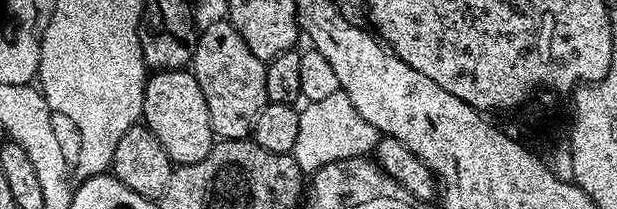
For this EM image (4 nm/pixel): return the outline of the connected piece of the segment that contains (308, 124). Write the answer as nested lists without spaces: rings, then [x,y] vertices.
[[[340,92],[325,100],[307,102],[304,107],[299,110],[297,144],[293,151],[304,175],[311,176],[333,161],[370,155],[378,146],[381,137],[379,130],[373,128],[373,124],[369,124],[369,120],[365,120],[357,108],[353,108],[353,100],[349,100],[347,94]]]

